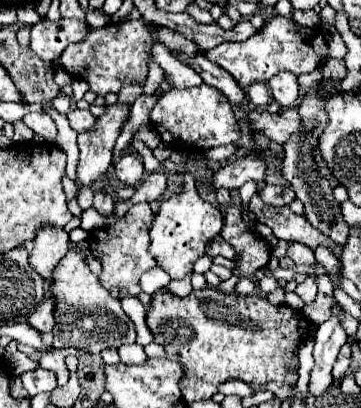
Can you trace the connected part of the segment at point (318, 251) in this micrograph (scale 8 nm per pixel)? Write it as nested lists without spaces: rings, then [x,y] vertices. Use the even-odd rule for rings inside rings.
[[[317,246],[317,248],[313,248],[313,252],[315,252],[315,258],[317,258],[317,262],[321,262],[325,268],[327,268],[327,272],[329,272],[329,278],[331,280],[341,280],[341,276],[337,274],[337,270],[339,270],[339,266],[341,266],[341,262],[339,262],[339,258],[329,250],[329,248],[325,248],[325,246]]]

